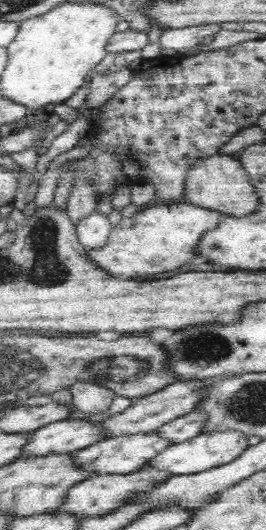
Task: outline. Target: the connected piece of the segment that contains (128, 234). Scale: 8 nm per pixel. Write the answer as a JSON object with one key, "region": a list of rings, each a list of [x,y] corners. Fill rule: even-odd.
{"region":[[[192,203],[172,206],[160,204],[137,212],[130,220],[121,221],[122,224],[118,228],[112,228],[104,246],[86,250],[87,260],[114,277],[160,278],[161,273],[176,270],[196,256],[194,246],[198,246],[206,230],[214,230],[214,226],[218,226],[220,213],[198,208]]]}

